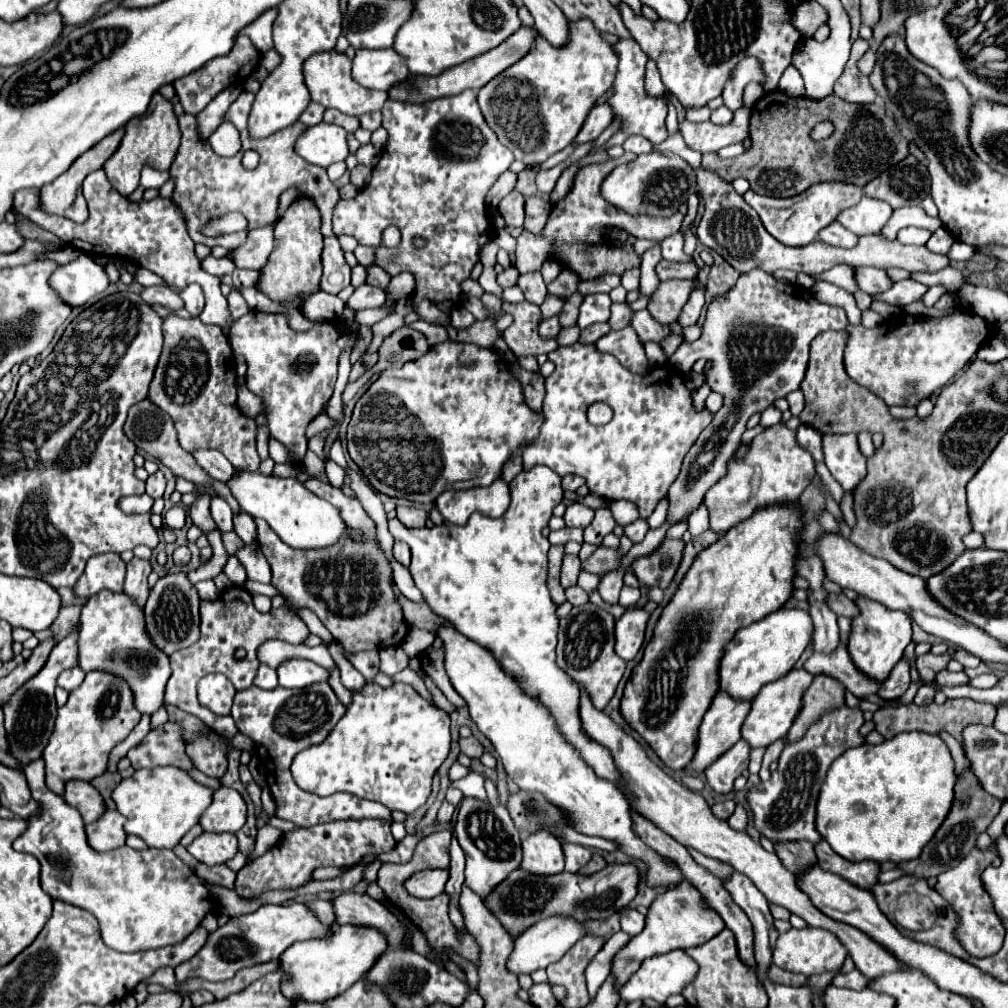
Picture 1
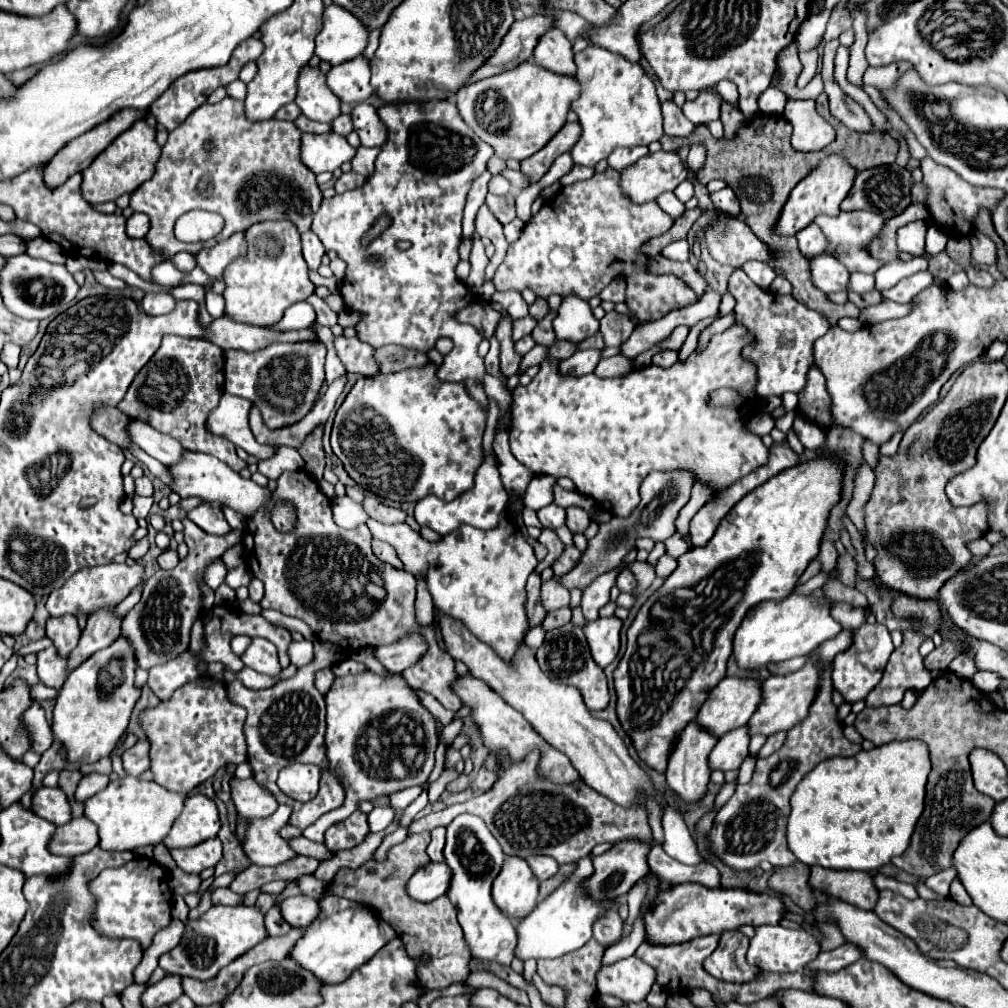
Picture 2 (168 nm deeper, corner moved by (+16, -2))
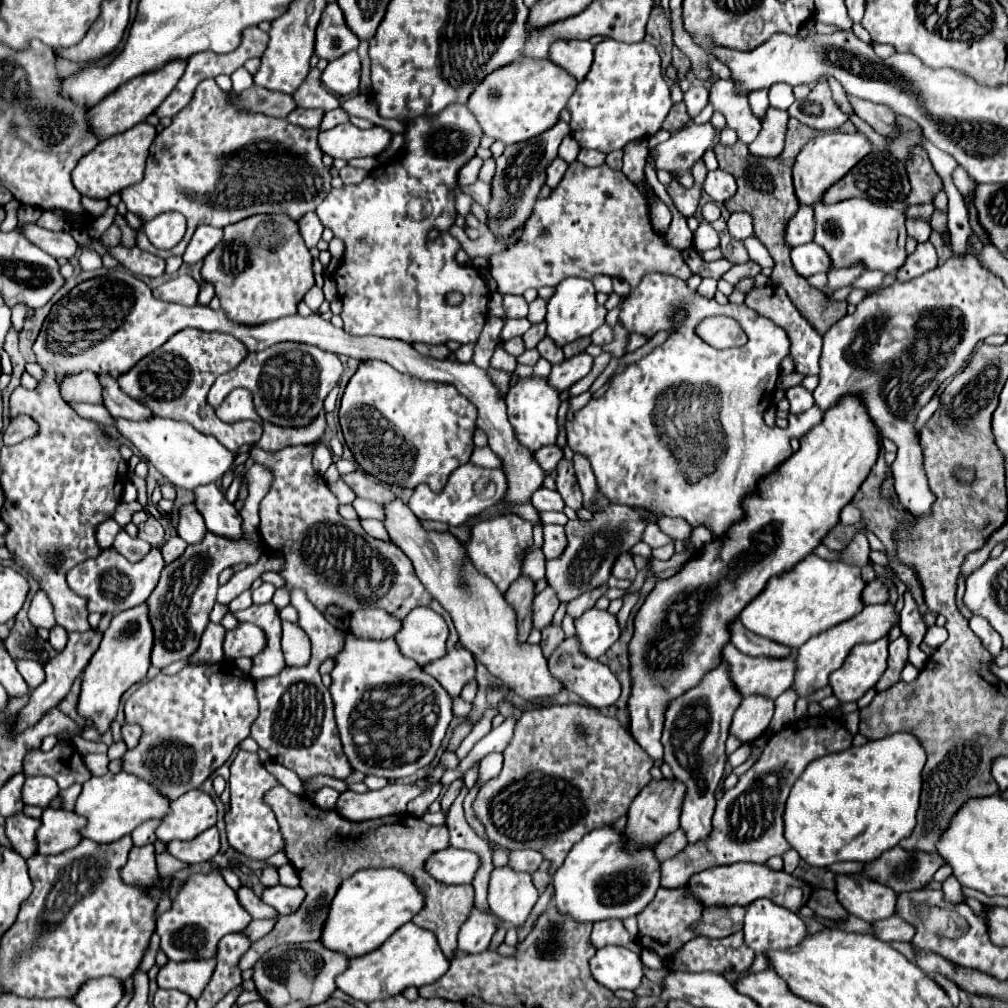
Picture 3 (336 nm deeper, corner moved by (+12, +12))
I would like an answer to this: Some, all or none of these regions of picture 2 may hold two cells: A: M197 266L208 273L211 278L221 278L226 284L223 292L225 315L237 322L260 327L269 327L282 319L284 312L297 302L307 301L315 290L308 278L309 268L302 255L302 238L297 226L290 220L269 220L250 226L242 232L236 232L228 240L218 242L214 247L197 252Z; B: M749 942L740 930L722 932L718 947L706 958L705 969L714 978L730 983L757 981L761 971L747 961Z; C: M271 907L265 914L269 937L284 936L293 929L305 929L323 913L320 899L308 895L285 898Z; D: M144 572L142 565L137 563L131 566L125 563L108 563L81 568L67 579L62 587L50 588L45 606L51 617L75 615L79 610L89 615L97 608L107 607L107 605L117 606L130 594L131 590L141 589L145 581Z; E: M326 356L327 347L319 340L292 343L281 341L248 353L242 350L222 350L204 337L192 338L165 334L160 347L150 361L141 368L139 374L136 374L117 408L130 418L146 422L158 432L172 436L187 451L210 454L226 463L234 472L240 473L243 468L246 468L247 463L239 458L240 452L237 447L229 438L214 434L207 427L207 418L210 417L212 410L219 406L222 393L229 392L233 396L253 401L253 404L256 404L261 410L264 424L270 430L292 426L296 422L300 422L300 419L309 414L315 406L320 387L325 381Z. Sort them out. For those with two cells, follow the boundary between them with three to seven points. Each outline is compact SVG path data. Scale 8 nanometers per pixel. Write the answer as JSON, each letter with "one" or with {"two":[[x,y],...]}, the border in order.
{"A":{"two":[[245,230],[247,241],[246,254],[244,257],[235,259],[223,272],[222,276]]},"B":"one","C":{"two":[[279,904],[281,915],[293,928]]},"D":"one","E":{"two":[[225,351],[223,353],[225,391]]}}

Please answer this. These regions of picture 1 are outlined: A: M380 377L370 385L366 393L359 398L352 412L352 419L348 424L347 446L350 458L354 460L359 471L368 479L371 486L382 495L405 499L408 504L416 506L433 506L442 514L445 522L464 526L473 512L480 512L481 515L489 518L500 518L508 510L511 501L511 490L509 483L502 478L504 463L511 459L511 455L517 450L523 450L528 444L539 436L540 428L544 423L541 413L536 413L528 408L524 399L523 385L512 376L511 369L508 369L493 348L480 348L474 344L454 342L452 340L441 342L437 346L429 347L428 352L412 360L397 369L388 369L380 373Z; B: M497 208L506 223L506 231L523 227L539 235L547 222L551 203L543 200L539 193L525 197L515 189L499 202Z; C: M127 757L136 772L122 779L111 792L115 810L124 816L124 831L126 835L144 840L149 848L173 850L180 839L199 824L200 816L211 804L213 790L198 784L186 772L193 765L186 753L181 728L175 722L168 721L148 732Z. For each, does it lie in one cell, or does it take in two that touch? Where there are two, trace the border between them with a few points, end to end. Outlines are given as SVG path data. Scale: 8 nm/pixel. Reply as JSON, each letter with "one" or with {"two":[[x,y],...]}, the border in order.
{"A":{"two":[[500,477],[484,486],[477,485],[467,489],[446,490],[434,500],[434,504]]},"B":{"two":[[525,197],[523,204],[523,226]]},"C":{"two":[[135,770],[161,765],[173,765],[185,770]]}}

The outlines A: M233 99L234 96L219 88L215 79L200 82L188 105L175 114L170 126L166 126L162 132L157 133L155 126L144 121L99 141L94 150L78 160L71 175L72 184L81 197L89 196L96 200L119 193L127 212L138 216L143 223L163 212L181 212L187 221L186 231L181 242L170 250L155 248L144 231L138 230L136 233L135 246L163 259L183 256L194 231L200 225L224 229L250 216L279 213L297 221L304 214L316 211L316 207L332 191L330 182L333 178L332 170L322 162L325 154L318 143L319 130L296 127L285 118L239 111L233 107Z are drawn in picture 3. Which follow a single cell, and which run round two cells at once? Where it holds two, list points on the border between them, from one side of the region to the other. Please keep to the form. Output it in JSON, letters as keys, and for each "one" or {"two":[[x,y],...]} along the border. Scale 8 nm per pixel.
{"A":{"two":[[157,133],[148,148],[141,180],[128,185],[119,193]]}}

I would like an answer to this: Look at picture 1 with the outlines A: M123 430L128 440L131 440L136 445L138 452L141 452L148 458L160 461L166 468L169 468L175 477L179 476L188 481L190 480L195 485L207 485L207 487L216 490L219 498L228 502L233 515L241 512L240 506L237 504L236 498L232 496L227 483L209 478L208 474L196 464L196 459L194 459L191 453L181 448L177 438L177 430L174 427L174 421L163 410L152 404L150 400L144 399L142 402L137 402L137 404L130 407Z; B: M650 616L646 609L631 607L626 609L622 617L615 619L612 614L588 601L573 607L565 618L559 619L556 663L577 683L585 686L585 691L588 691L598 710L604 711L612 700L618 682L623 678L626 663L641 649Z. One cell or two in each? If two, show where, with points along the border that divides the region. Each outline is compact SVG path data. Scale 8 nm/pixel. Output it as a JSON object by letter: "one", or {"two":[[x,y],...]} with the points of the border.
{"A":"one","B":{"two":[[615,619],[613,629],[614,651],[626,662]]}}

